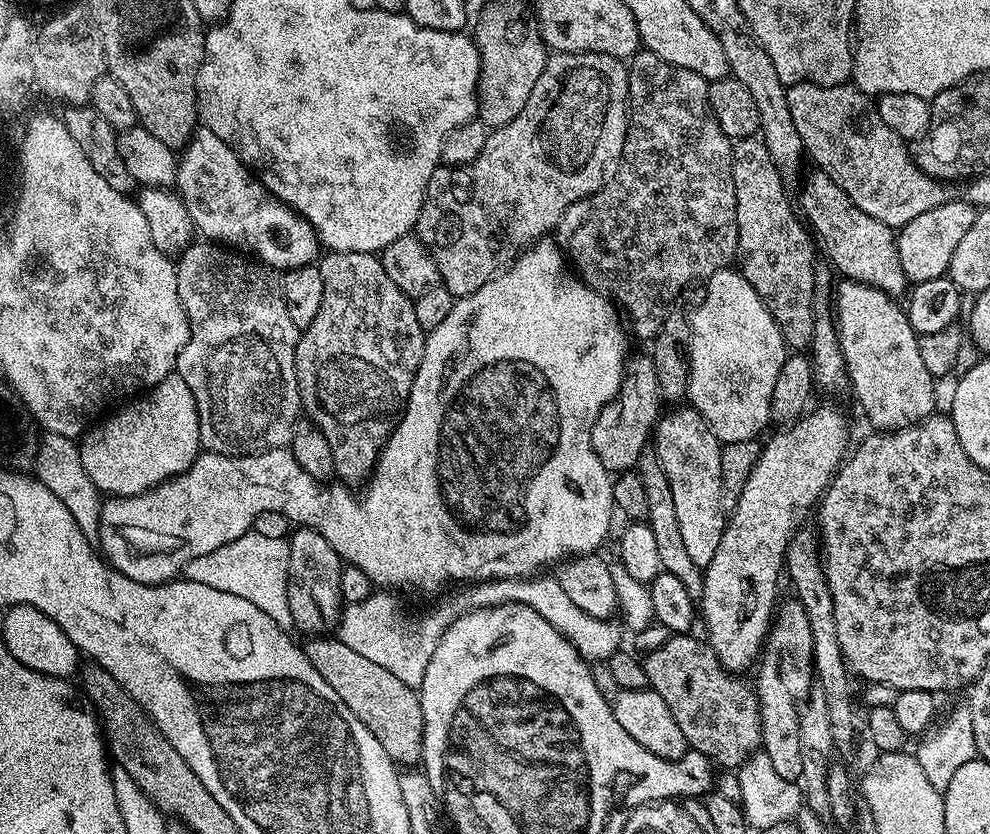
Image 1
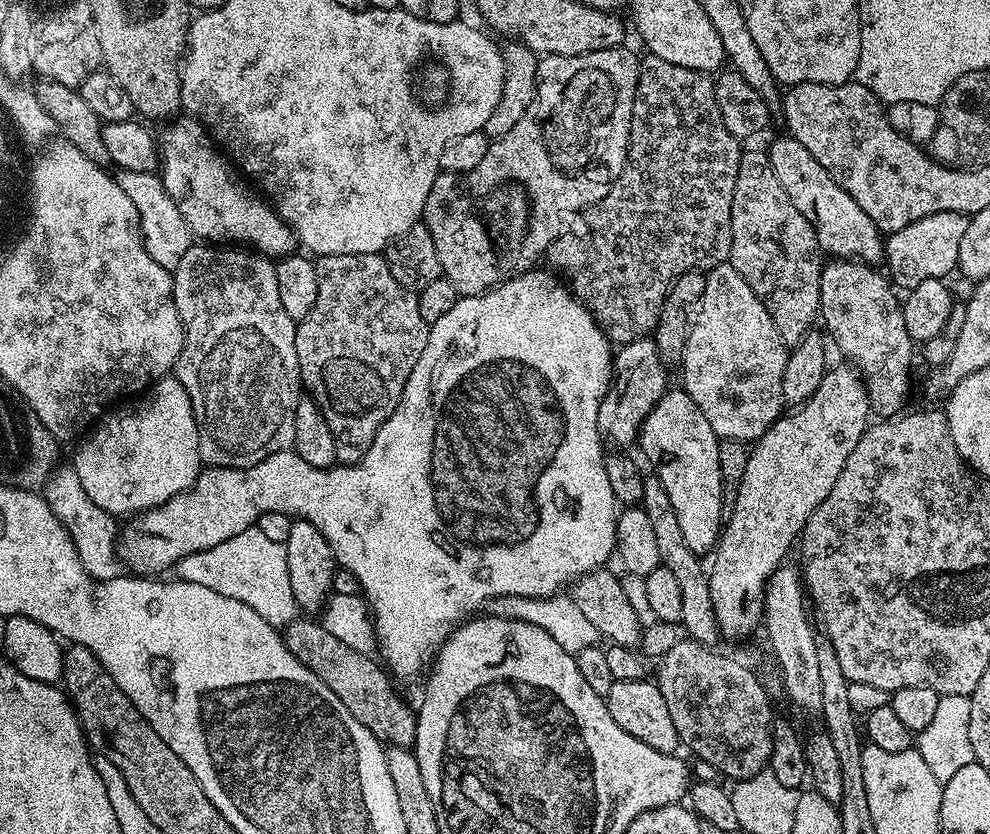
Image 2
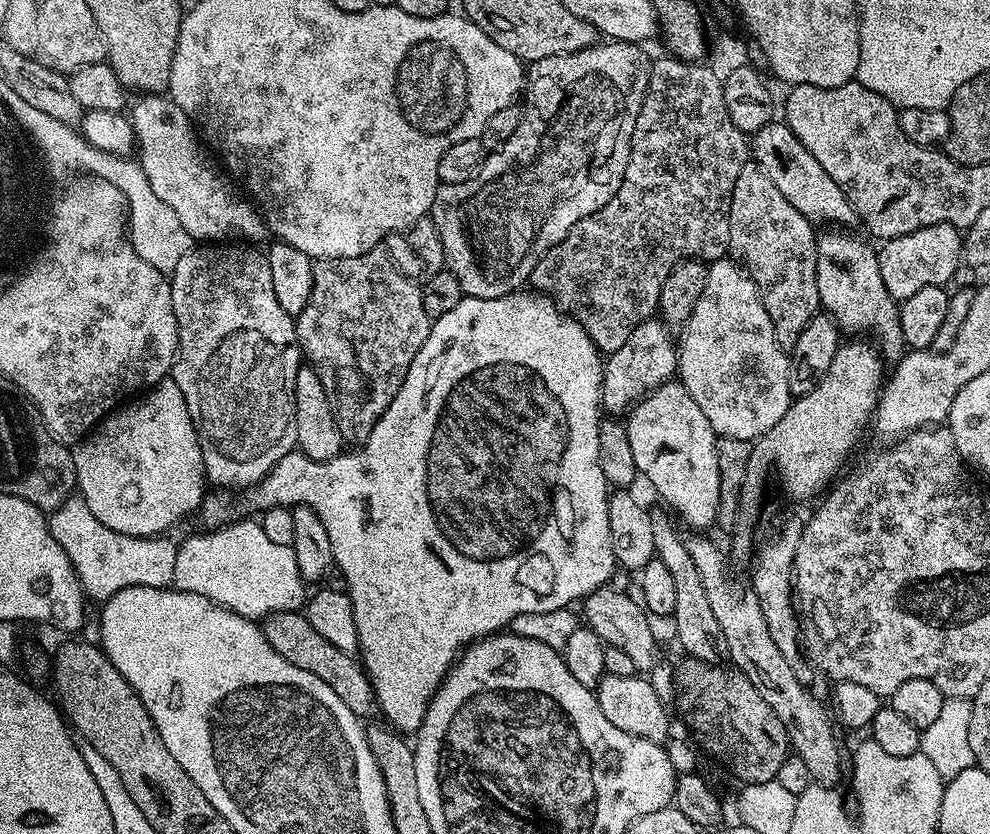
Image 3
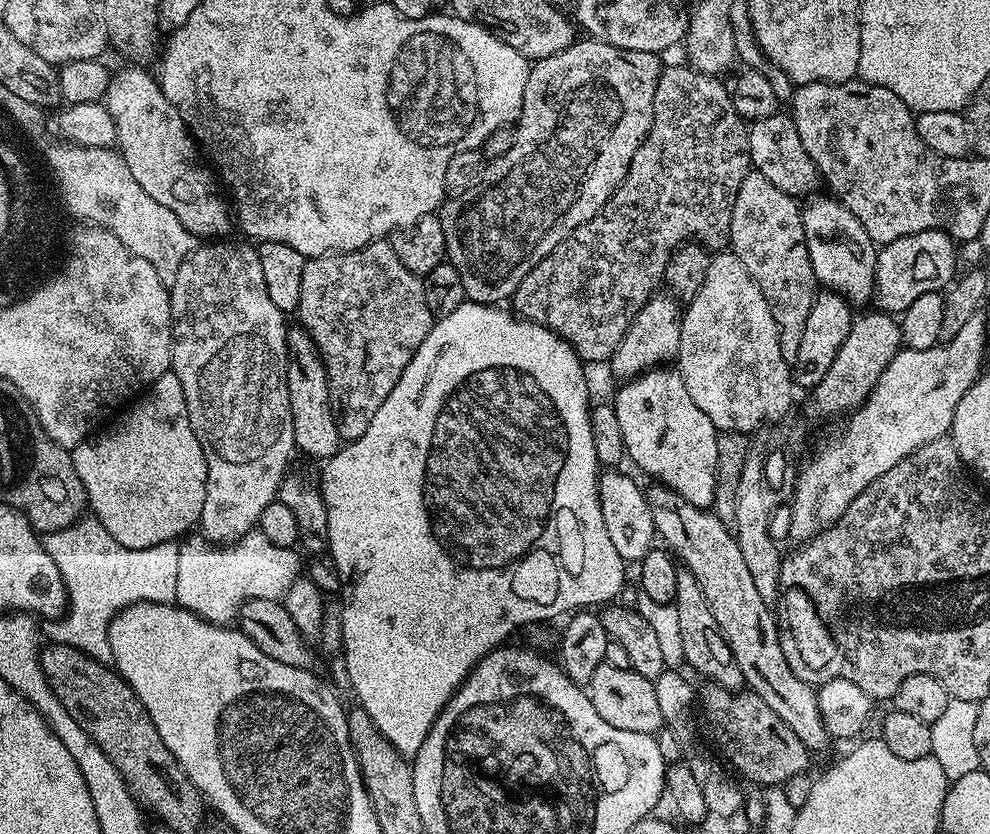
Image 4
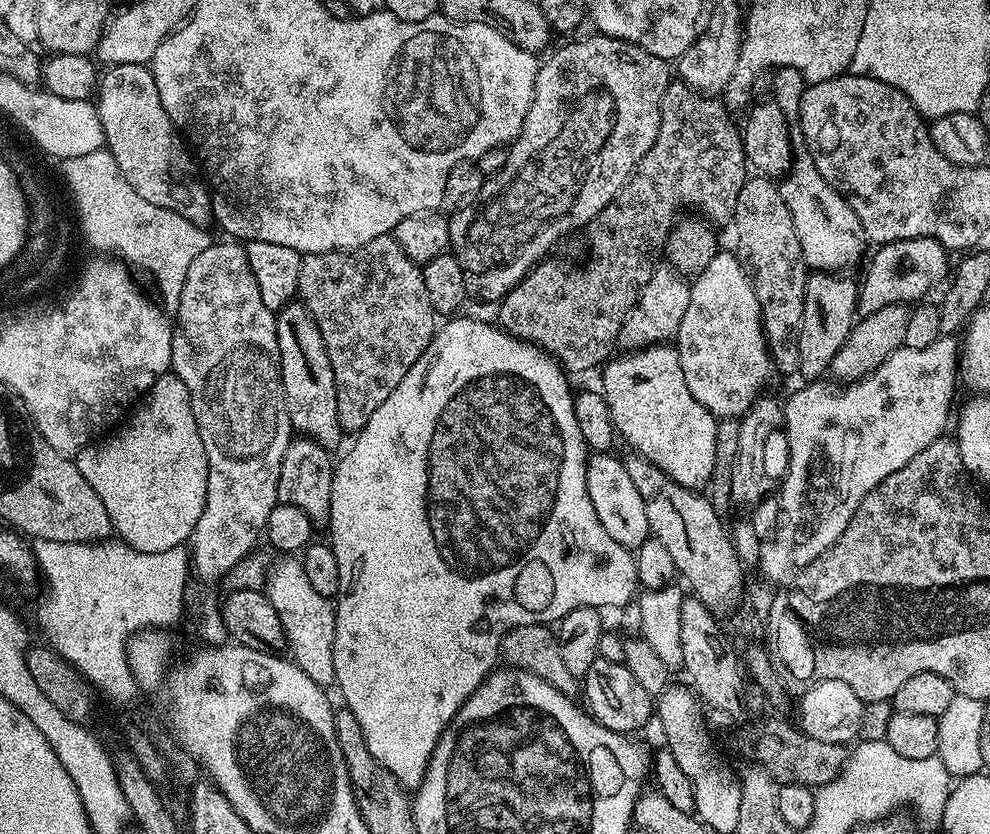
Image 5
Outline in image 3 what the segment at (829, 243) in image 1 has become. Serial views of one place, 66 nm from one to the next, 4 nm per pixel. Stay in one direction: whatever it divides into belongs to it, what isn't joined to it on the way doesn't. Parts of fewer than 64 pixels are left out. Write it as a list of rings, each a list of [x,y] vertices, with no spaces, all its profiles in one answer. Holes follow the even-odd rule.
[[[779,123],[764,125],[751,137],[750,152],[755,163],[759,164],[761,170],[770,178],[770,182],[778,186],[782,198],[786,198],[786,202],[790,202],[790,206],[794,206],[794,210],[798,210],[798,214],[802,214],[806,219],[813,222],[833,220],[836,223],[833,225],[836,226],[852,226],[848,225],[852,223],[855,225],[858,217],[846,194],[842,194],[834,178],[830,178],[830,174],[822,170],[818,158],[814,158],[814,154],[810,154],[810,150],[806,150],[806,146],[798,142],[798,134],[790,130],[788,123]]]

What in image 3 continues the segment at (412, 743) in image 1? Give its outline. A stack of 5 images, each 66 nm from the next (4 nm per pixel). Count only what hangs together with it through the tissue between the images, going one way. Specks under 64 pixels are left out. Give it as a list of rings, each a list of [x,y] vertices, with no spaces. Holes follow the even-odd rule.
[[[303,611],[299,612],[276,612],[263,621],[264,637],[286,658],[286,662],[294,662],[298,670],[310,670],[310,674],[322,678],[355,716],[367,718],[373,711],[377,711],[378,705],[376,695],[372,689],[372,683],[368,681],[368,673],[364,671],[363,663],[355,655],[343,652],[338,646],[331,645],[330,642],[322,638],[308,621],[307,615]]]

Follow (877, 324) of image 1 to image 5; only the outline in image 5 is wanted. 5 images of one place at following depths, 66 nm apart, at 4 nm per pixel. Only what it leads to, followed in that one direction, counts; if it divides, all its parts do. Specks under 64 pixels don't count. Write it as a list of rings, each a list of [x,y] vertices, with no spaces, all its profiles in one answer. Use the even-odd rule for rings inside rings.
[[[797,155],[792,169],[779,181],[778,187],[786,210],[790,210],[794,234],[798,234],[800,256],[809,269],[840,274],[865,259],[864,247],[869,247],[870,241],[862,230],[862,222],[858,222],[858,214],[854,214],[844,195],[818,174],[818,166],[814,166],[811,156]]]

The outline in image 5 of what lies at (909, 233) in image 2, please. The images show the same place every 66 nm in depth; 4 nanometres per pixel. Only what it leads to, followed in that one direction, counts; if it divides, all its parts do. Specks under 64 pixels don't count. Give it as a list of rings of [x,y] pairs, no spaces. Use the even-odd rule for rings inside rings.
[[[906,238],[881,244],[875,251],[872,261],[871,256],[867,261],[868,273],[865,274],[864,284],[862,280],[862,287],[856,294],[856,311],[860,316],[874,314],[877,310],[882,310],[882,306],[911,305],[913,302],[923,301],[927,297],[924,295],[931,288],[939,289],[945,283],[950,272],[949,253],[934,238]]]

